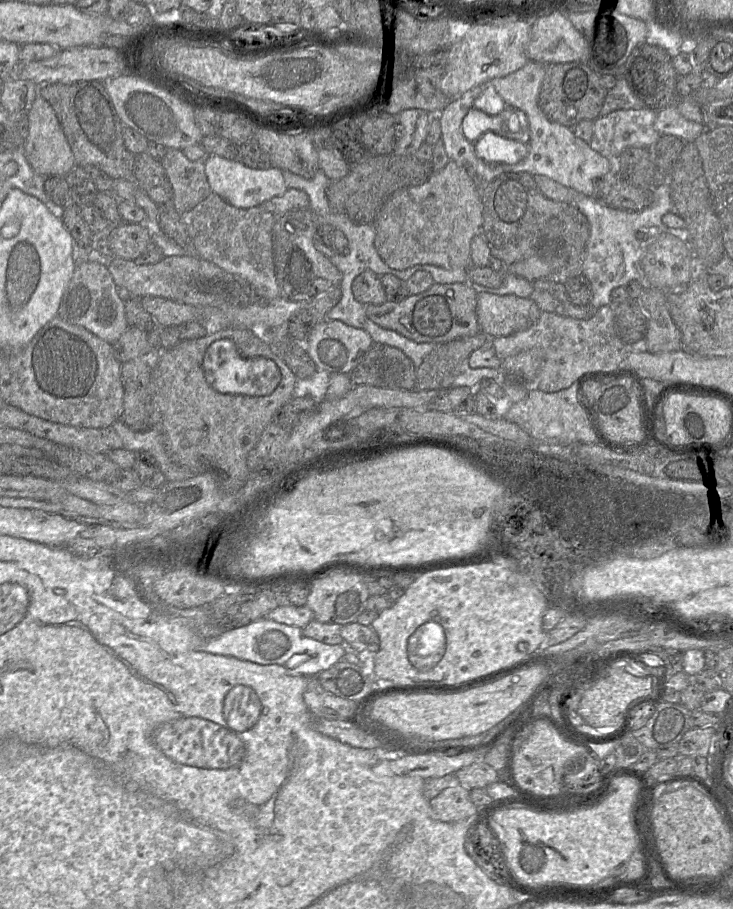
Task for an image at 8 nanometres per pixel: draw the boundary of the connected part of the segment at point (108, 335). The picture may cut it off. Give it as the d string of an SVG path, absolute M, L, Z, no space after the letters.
M91 261L76 264L57 316L68 323L86 328L109 344L116 342L129 326L125 316L125 301L119 297L108 267Z

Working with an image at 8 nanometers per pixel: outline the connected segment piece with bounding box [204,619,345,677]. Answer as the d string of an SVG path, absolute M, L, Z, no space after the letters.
M259 619L246 626L229 630L216 638L205 641L204 652L234 657L259 665L278 665L284 668L284 675L316 677L322 671L339 662L345 654L341 645L328 645L308 638L300 628Z

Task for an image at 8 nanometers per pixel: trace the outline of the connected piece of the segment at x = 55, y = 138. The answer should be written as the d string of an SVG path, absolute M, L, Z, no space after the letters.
M37 95L27 116L28 133L23 151L32 169L42 176L65 177L76 166L76 162L52 106L42 96Z

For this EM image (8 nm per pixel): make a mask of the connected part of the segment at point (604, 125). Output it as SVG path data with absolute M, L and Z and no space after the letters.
M651 108L616 110L594 120L590 147L615 160L627 147L653 148L660 138L654 129L657 112Z

